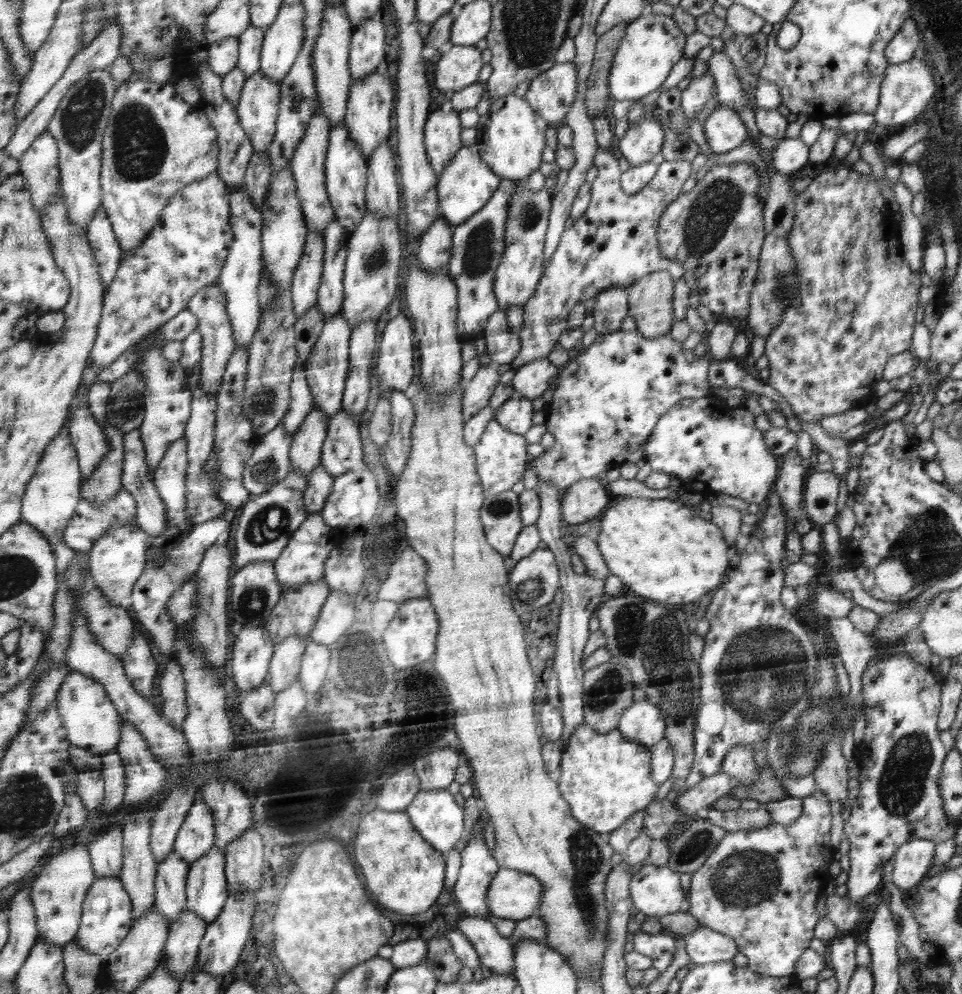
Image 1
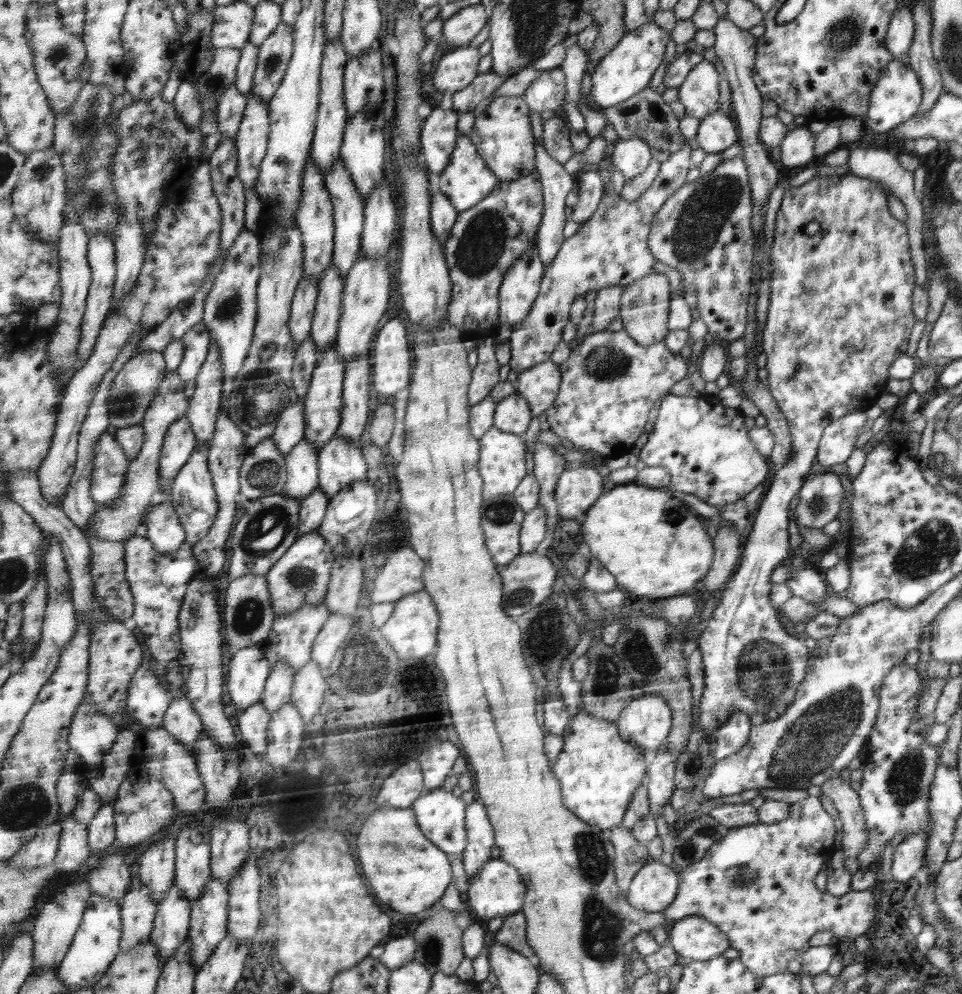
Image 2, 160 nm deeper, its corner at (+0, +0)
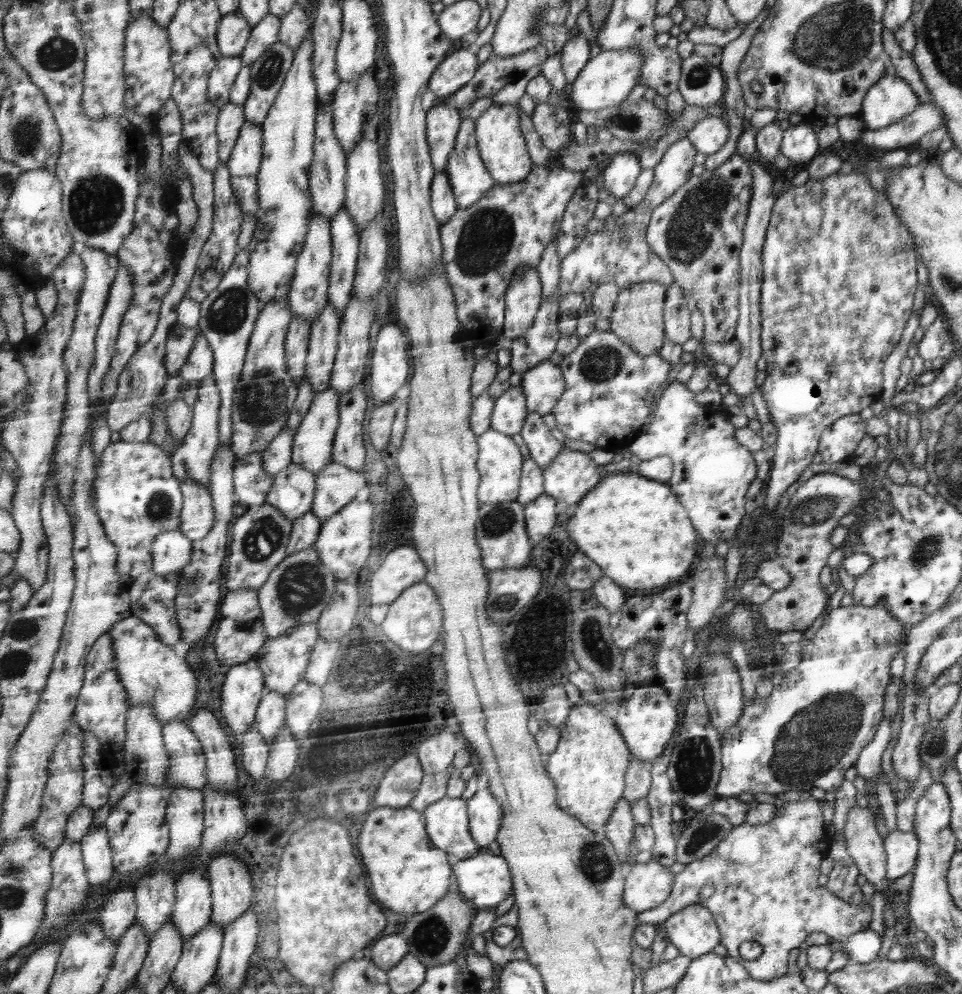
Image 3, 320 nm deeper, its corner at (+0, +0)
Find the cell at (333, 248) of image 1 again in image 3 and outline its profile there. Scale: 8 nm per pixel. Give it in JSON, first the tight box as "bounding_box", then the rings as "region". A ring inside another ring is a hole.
{"bounding_box":[305,303,342,395],"region":[[[327,303],[323,313],[311,323],[310,349],[307,350],[305,376],[314,395],[329,386],[331,374],[334,372],[339,330],[342,326],[340,313],[335,306]]]}

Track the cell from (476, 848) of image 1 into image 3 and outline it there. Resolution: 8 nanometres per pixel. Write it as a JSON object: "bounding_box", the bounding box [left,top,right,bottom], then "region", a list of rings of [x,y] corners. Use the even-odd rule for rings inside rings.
{"bounding_box":[467,790,503,850],"region":[[[478,790],[468,801],[467,814],[470,816],[472,838],[479,843],[480,849],[487,850],[488,845],[498,840],[503,821],[503,807],[490,794],[490,790]]]}

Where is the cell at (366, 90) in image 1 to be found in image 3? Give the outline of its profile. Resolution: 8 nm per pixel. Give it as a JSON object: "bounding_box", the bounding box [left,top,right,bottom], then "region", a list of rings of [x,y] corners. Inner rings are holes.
{"bounding_box":[345,129,384,230],"region":[[[369,129],[367,135],[357,142],[356,146],[347,154],[346,166],[347,177],[345,180],[345,210],[354,217],[359,230],[365,229],[365,226],[376,218],[382,212],[384,204],[384,180],[380,172],[380,146],[377,143],[375,133]]]}

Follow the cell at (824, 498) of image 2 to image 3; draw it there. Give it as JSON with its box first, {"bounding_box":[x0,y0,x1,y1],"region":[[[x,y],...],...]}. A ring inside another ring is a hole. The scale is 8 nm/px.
{"bounding_box":[758,473,868,632],"region":[[[816,473],[808,480],[800,483],[799,488],[789,498],[789,504],[782,520],[780,540],[776,542],[776,556],[792,577],[788,586],[775,590],[772,596],[758,606],[764,628],[778,632],[790,630],[805,631],[819,620],[824,613],[826,602],[831,595],[821,585],[821,570],[828,566],[828,558],[836,554],[836,546],[832,545],[832,534],[840,530],[840,521],[848,512],[863,504],[868,494],[862,495],[858,483],[850,478],[836,476],[835,473]]]}

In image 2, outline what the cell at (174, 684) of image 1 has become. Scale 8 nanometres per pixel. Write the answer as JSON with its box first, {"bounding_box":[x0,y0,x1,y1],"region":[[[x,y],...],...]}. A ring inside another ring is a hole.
{"bounding_box":[162,696,204,756],"region":[[[185,696],[172,699],[163,716],[162,727],[184,747],[190,748],[195,756],[194,746],[204,728],[200,714],[190,699]]]}

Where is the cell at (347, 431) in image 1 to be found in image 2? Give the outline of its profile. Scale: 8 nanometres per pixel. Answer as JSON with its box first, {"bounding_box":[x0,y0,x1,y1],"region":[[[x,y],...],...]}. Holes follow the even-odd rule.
{"bounding_box":[319,436,368,504],"region":[[[339,436],[332,437],[319,449],[319,484],[328,495],[329,504],[343,488],[353,482],[366,479],[368,465],[361,447],[354,442],[346,442]]]}

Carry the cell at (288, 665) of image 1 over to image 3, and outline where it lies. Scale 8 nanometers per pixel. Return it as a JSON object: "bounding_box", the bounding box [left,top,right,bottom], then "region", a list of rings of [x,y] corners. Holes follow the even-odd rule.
{"bounding_box":[255,690,286,745],"region":[[[275,690],[266,691],[255,714],[257,730],[266,745],[274,743],[278,731],[285,724],[286,697]]]}

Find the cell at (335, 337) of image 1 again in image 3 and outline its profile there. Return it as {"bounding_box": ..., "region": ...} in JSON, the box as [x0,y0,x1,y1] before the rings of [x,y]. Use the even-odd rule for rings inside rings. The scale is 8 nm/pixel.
{"bounding_box":[292,384,340,476],"region":[[[329,384],[322,392],[315,395],[314,401],[306,417],[302,419],[300,426],[295,430],[292,445],[292,462],[298,466],[307,467],[314,471],[316,476],[332,461],[335,434],[339,426],[340,401],[338,391]]]}

